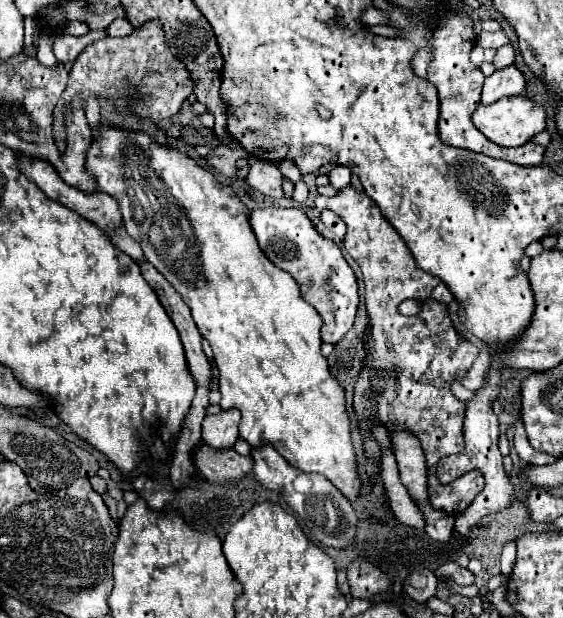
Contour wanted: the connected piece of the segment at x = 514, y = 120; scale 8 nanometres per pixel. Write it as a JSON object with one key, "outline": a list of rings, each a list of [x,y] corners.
{"outline":[[[526,96],[500,98],[488,106],[480,104],[472,114],[472,122],[486,138],[490,138],[498,146],[522,146],[530,142],[538,132],[546,130],[546,110]]]}

